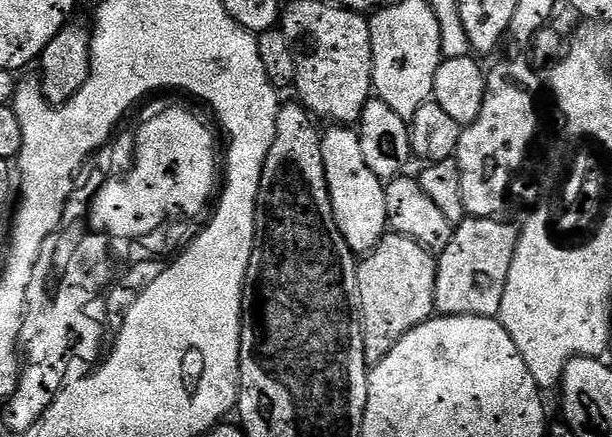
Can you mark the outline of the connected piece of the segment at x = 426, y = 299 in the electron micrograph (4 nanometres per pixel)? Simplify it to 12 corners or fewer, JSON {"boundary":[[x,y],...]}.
{"boundary":[[388,234],[358,261],[368,365],[432,319],[436,257]]}

